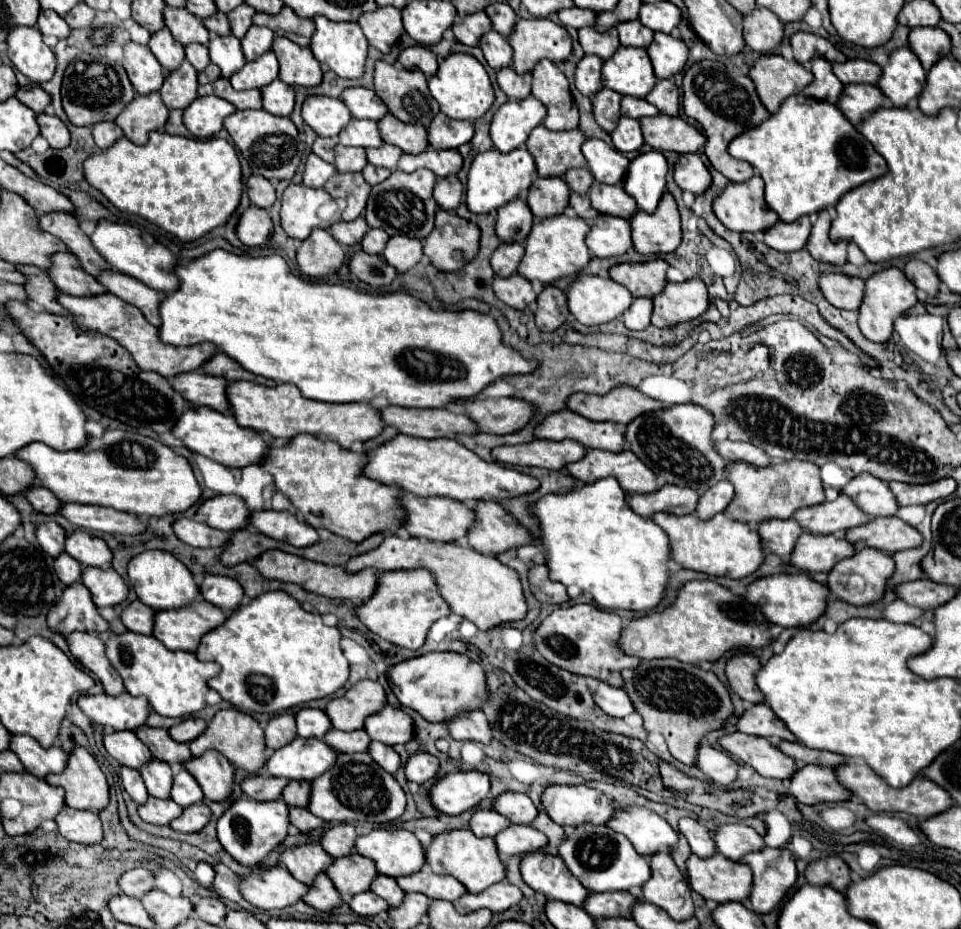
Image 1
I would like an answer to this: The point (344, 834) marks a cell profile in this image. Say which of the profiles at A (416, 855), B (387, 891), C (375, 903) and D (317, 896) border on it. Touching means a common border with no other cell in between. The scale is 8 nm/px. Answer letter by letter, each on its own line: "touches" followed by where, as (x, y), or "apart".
A: touches (353, 842)
B: apart
C: apart
D: apart

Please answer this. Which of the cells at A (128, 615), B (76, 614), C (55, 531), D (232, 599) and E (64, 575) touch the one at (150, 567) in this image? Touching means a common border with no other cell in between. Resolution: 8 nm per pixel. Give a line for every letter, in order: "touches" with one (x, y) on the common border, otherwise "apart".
A: touches (147, 605)
B: apart
C: apart
D: touches (200, 590)
E: apart

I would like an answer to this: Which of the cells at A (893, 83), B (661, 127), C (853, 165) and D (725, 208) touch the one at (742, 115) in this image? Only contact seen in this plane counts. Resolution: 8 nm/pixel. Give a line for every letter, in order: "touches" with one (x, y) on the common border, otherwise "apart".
A: apart
B: touches (705, 136)
C: touches (740, 134)
D: touches (743, 181)

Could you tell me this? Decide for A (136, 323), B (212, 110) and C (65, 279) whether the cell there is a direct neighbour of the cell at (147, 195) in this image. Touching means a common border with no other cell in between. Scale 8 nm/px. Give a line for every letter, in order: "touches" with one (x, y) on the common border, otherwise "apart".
A: apart
B: touches (202, 138)
C: apart

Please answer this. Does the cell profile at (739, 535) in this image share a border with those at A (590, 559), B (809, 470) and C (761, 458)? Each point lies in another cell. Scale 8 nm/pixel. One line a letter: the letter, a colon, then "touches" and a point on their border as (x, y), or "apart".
A: touches (664, 533)
B: touches (737, 519)
C: apart

